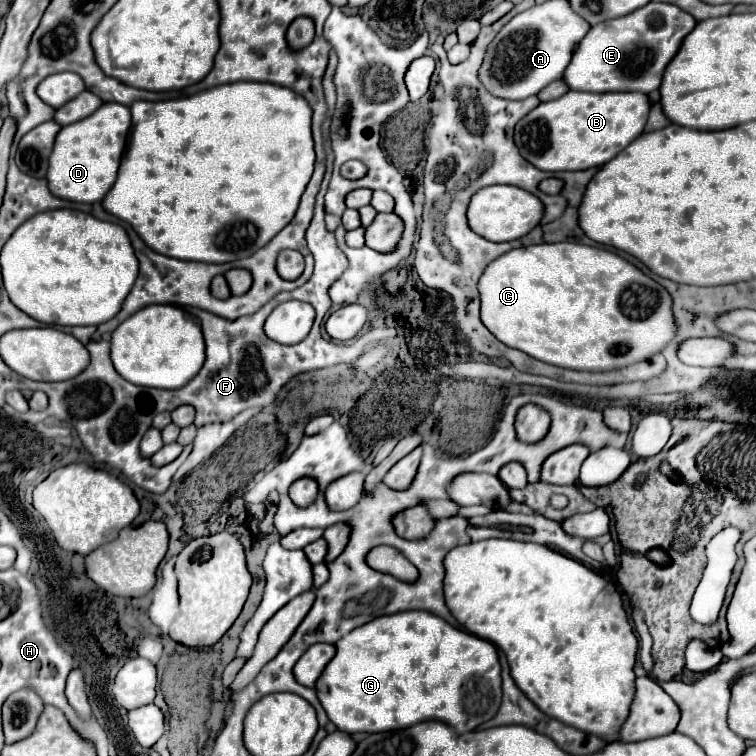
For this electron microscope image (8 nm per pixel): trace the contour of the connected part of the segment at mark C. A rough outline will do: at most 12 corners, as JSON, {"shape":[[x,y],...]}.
{"shape":[[593,246],[505,252],[481,322],[571,370],[647,360],[671,300]]}

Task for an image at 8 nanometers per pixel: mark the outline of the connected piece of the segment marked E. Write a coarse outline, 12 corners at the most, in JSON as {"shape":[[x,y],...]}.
{"shape":[[649,2],[591,26],[563,72],[575,92],[643,92],[693,16]]}

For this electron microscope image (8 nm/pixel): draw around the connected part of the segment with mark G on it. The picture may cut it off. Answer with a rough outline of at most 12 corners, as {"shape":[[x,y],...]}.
{"shape":[[435,614],[337,640],[315,690],[347,734],[497,714],[491,642]]}

